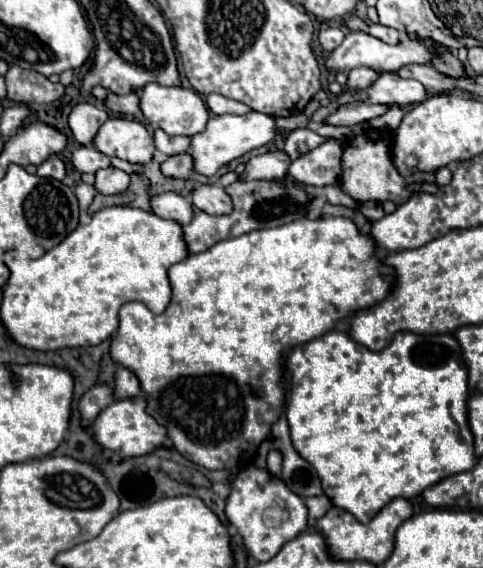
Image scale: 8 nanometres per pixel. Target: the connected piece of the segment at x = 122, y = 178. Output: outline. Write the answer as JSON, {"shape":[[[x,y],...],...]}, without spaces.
{"shape":[[[107,167],[107,169],[99,169],[95,173],[95,189],[101,195],[117,195],[123,193],[129,187],[129,175],[121,169],[115,167]]]}

